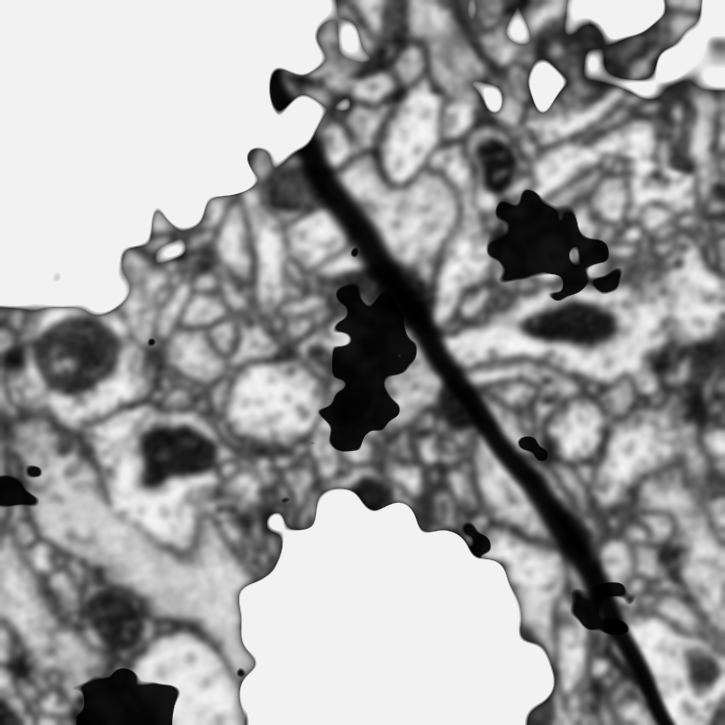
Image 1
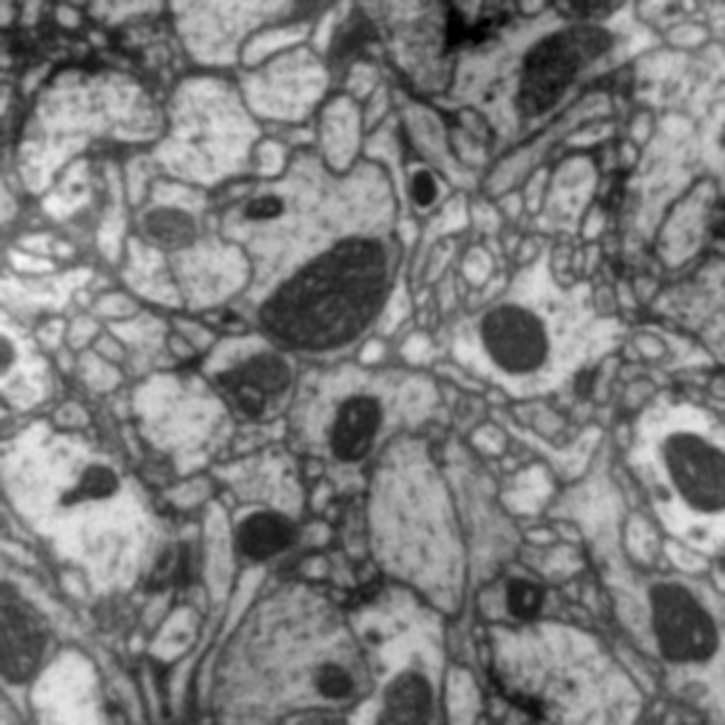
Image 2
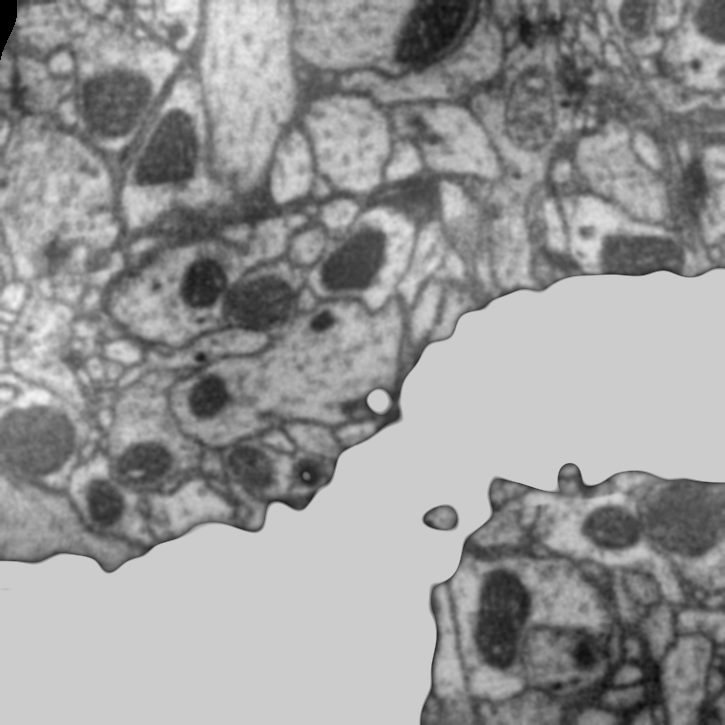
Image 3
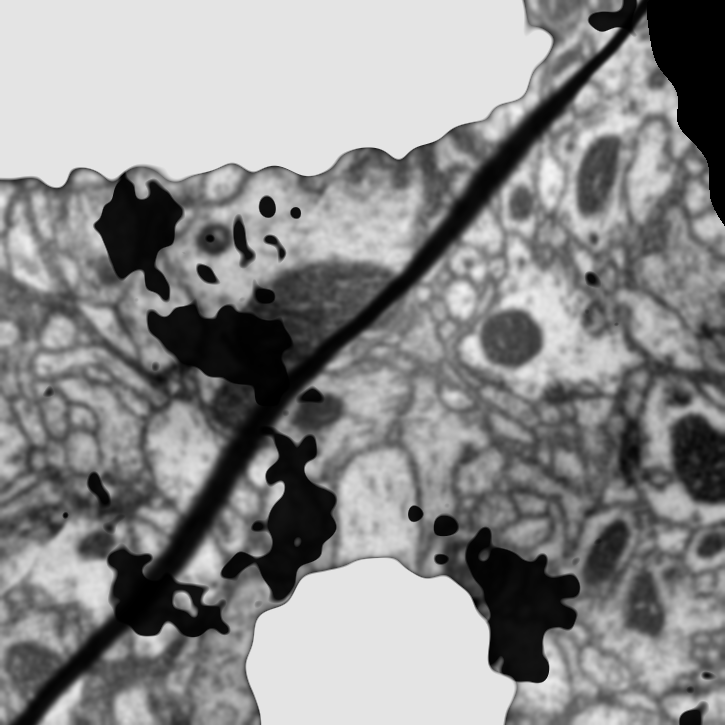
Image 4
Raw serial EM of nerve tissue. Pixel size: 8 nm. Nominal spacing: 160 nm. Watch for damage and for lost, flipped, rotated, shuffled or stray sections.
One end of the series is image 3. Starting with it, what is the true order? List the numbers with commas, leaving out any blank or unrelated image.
3, 1, 2, 4

